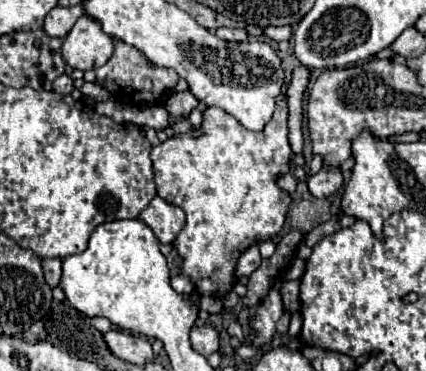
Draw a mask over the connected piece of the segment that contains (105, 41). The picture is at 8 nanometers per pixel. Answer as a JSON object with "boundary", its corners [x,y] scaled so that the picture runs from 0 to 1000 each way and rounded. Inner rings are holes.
{"boundary":[[[188,43],[146,108],[146,156],[160,178],[211,189],[239,178],[268,140],[268,108],[239,86],[230,59]]]}

